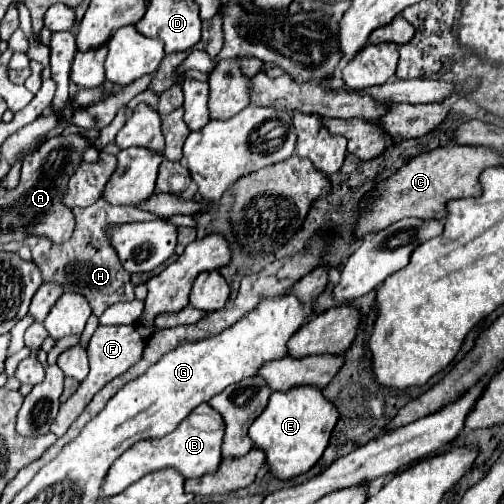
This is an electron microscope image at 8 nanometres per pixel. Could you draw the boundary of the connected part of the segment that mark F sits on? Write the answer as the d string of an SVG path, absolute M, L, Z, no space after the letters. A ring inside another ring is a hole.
M186 305L182 311L178 313L170 313L170 315L160 315L154 319L154 323L148 327L144 323L132 323L132 325L106 325L106 327L98 327L92 335L92 339L88 341L88 359L90 359L90 373L88 377L80 383L78 391L66 401L60 405L60 411L50 427L50 431L56 435L56 437L62 437L68 427L76 421L76 417L84 411L84 407L92 401L94 393L97 393L106 385L110 383L114 377L122 375L124 371L128 371L134 363L140 361L142 357L142 351L146 347L146 341L150 339L150 335L154 335L156 331L160 329L166 329L166 327L176 327L176 325L188 325L188 323L198 323L202 317L206 315L206 311L200 311L192 305Z

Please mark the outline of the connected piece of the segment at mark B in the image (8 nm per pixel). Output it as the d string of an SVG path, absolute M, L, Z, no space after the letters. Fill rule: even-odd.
M202 403L170 435L164 435L162 439L144 439L142 443L136 443L124 455L120 455L112 463L112 467L106 475L104 495L106 497L118 495L126 487L136 483L140 477L144 477L152 471L158 471L158 469L166 469L166 467L176 469L186 479L214 473L222 461L222 455L220 455L222 437L224 437L224 419L208 403Z

